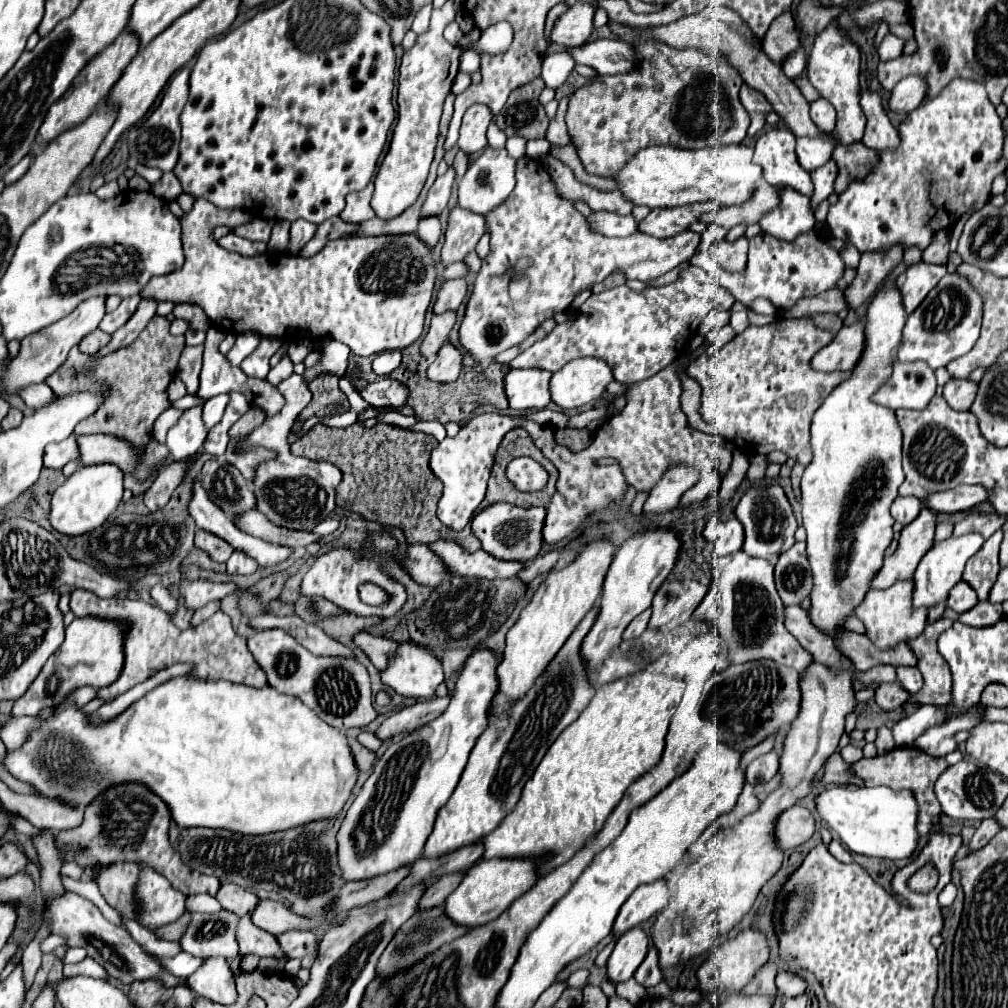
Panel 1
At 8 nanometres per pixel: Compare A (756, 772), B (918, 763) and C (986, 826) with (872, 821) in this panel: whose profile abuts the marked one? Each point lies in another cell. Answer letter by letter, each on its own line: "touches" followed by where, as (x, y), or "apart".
A: apart
B: touches (902, 790)
C: apart

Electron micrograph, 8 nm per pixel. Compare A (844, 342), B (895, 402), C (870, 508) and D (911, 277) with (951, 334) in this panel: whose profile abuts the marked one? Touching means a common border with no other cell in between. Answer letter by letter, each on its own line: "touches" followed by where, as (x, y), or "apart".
A: apart
B: touches (916, 360)
C: touches (902, 336)
D: touches (927, 294)

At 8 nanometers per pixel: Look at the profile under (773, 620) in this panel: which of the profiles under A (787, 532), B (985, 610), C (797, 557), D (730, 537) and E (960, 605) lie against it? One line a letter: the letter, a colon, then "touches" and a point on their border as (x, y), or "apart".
A: touches (758, 557)
B: apart
C: touches (776, 587)
D: touches (733, 552)
E: apart

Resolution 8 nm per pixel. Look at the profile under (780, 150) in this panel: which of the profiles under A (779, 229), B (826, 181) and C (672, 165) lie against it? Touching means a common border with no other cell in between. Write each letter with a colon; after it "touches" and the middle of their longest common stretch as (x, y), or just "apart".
A: touches (795, 190)
B: touches (811, 182)
C: touches (757, 164)

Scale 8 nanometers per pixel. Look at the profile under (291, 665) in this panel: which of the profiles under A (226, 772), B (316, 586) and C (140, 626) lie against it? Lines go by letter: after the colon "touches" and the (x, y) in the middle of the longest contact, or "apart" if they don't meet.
A: touches (306, 706)
B: apart
C: touches (256, 662)

